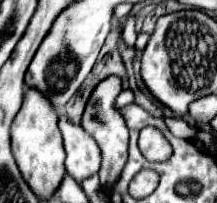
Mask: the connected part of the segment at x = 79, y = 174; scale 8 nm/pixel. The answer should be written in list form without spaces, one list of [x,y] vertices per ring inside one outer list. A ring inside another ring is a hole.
[[[66,115],[60,117],[60,131],[64,137],[64,149],[66,149],[66,171],[82,183],[84,179],[96,175],[100,171],[102,155],[98,143],[84,133],[80,125],[72,125]]]

